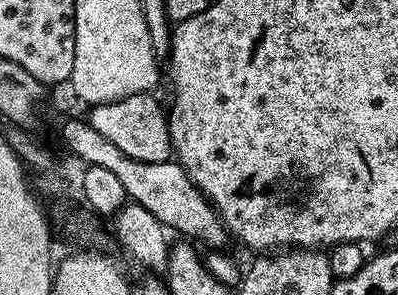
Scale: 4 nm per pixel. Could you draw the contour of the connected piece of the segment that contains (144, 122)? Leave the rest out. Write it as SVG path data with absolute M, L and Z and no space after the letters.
M156 94L132 95L114 103L98 103L88 108L87 122L101 133L115 149L127 153L135 161L168 163L174 154L169 118L166 108L156 99Z

